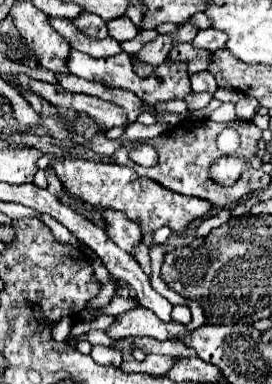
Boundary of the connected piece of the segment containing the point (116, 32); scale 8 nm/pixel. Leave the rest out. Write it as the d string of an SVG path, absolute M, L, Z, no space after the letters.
M120 16L108 22L108 36L112 36L118 42L132 40L136 34L138 34L138 28L134 26L134 22L128 16Z

